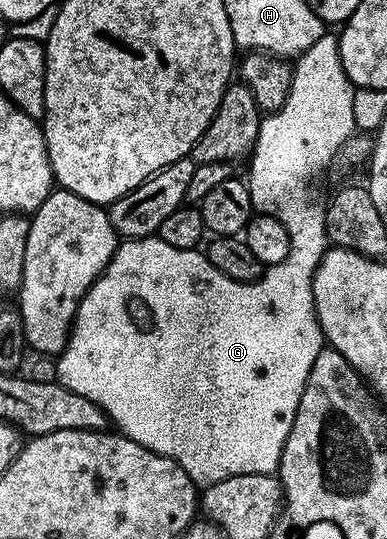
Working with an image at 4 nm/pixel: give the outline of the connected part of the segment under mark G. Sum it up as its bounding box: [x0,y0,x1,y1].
[55,34,355,485]

